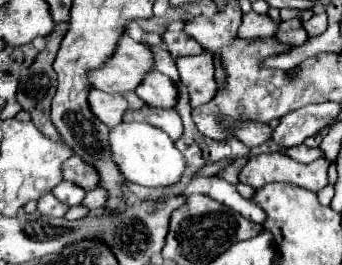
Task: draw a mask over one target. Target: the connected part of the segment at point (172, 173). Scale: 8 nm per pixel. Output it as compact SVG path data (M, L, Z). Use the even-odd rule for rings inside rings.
M121 122L113 126L109 132L109 148L113 162L127 182L141 186L171 186L185 170L185 160L181 158L181 152L175 150L173 140L147 122Z

